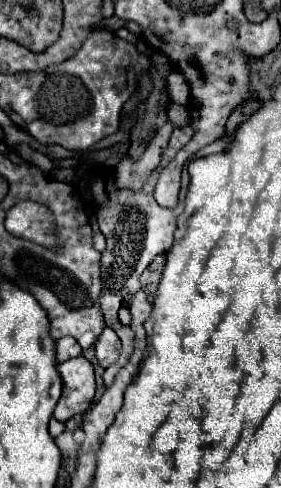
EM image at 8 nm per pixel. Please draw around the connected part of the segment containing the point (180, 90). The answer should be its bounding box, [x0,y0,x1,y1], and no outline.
[168,73,190,105]

